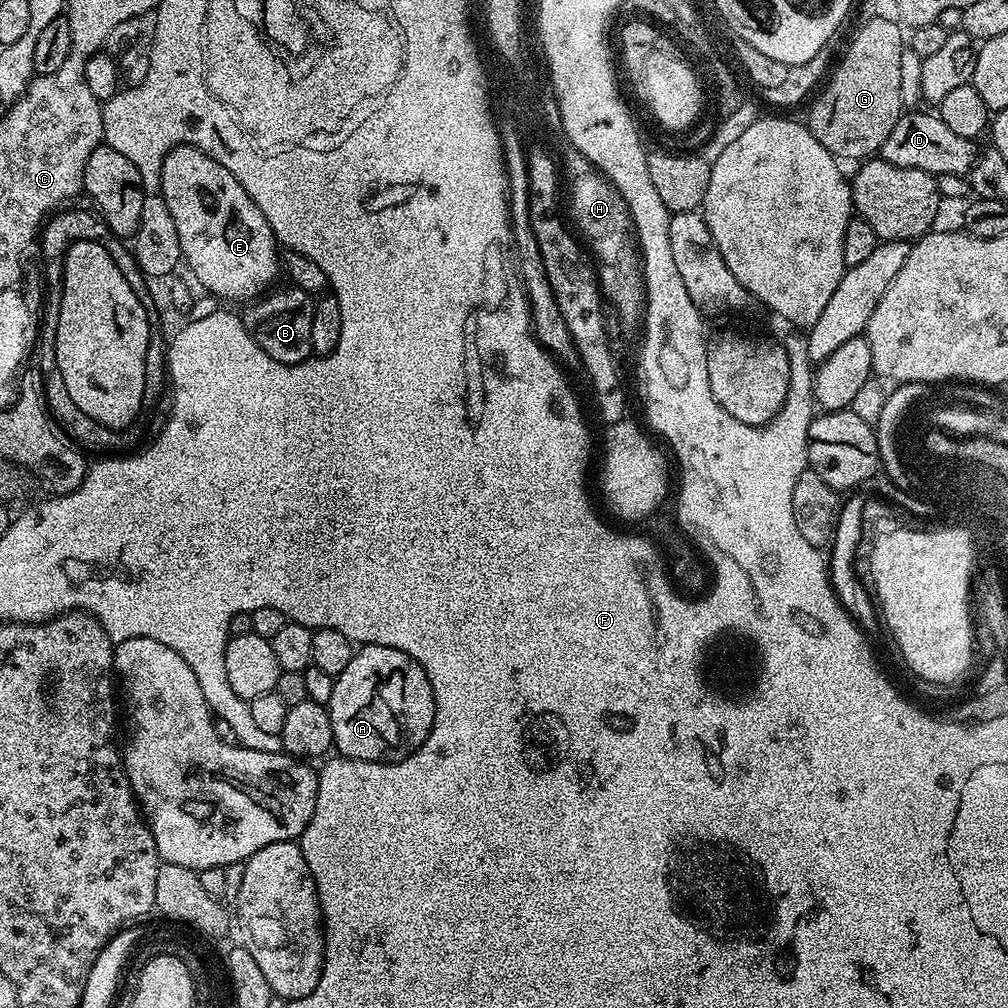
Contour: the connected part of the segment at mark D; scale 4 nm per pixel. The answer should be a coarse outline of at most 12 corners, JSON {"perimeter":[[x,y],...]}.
{"perimeter":[[912,110],[890,130],[882,159],[964,176],[977,145],[939,114]]}

